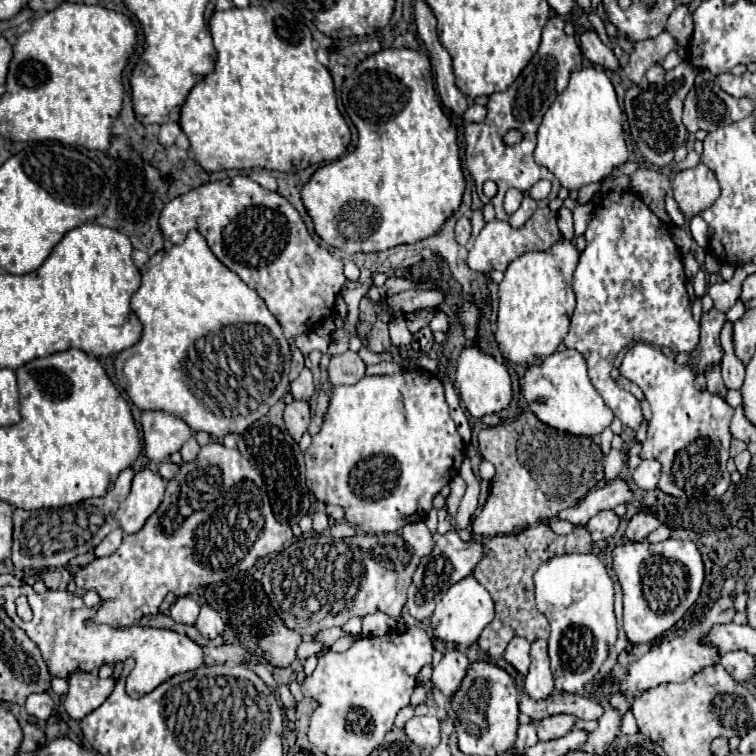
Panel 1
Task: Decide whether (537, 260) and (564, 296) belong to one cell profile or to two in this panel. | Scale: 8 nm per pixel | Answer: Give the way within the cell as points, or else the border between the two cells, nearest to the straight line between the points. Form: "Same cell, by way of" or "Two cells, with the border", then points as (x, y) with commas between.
Same cell, by way of (550, 288)

